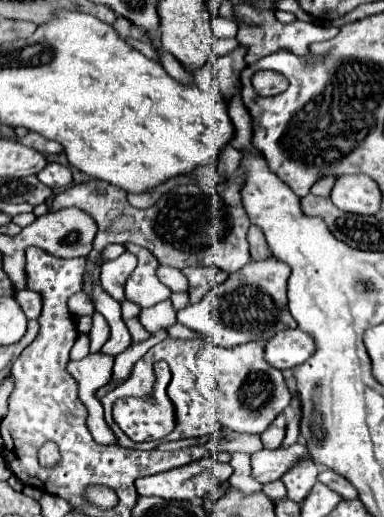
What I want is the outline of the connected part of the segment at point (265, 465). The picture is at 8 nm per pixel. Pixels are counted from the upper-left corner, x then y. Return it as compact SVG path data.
M295 443L287 449L261 449L251 455L251 475L263 485L277 481L301 457L309 457L301 443Z

